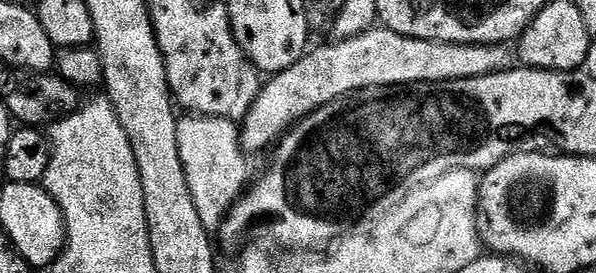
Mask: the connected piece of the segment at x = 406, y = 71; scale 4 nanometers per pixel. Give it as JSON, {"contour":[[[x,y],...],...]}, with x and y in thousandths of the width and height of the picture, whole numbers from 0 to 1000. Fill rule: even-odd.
{"contour":[[[629,99],[602,136],[552,161],[540,165],[535,179],[522,176],[502,223],[490,231],[490,245],[458,271],[441,308],[430,377],[423,377],[416,421],[403,451],[406,542],[414,564],[426,568],[438,546],[450,542],[453,527],[455,542],[468,505],[485,487],[518,414],[529,414],[537,392],[565,370],[570,355],[584,355],[589,341],[602,341],[607,326],[639,326],[658,311],[705,311],[710,297],[792,289],[841,267],[859,238],[854,176],[849,165],[753,165],[737,150],[691,143],[646,99]]]}

